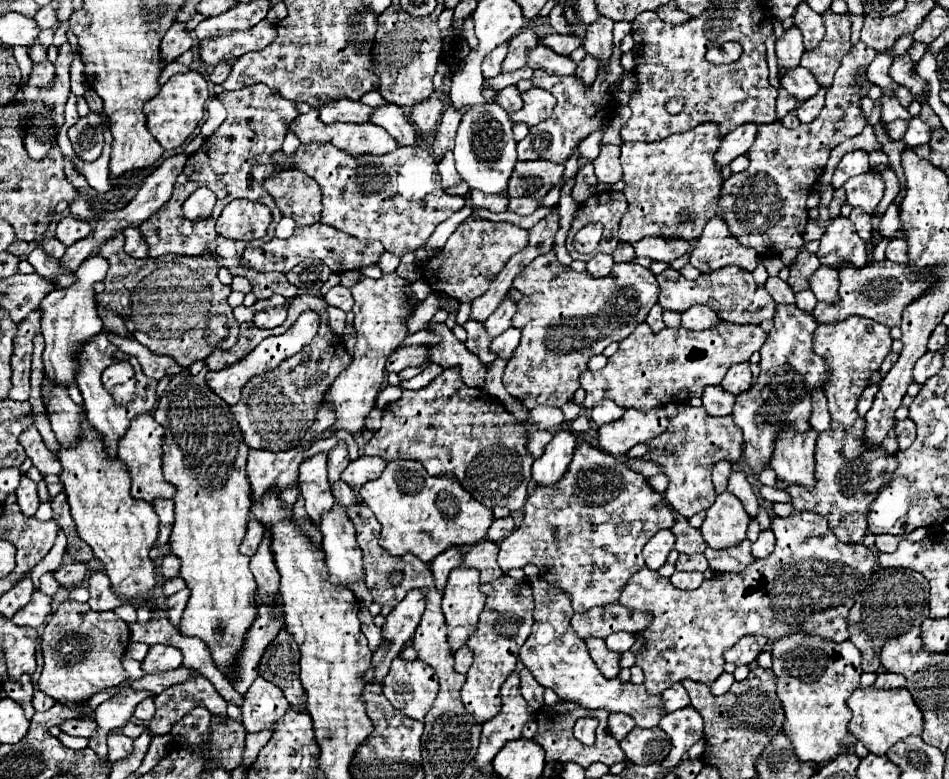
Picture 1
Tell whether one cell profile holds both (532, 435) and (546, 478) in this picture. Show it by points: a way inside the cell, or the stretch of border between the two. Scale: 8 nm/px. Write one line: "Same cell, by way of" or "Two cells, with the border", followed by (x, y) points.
Two cells, with the border (534, 459), (540, 458), (544, 454), (547, 444), (553, 439), (553, 430)

